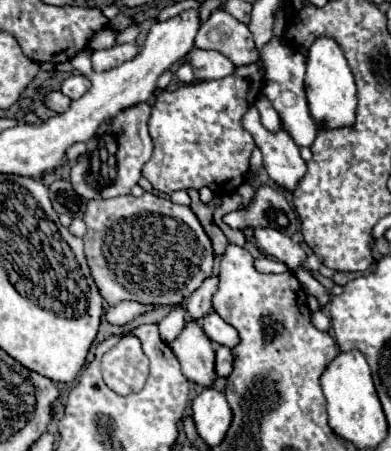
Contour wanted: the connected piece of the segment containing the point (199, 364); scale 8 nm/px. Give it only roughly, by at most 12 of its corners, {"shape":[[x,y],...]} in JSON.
{"shape":[[196,320],[168,344],[182,374],[210,386],[214,350]]}

